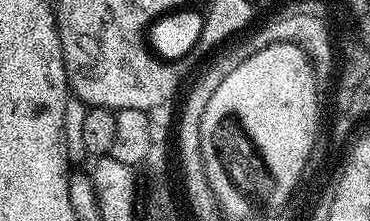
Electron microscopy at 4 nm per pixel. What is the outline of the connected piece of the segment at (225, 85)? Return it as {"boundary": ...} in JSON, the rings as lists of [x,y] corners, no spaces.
{"boundary":[[[279,42],[254,52],[242,64],[238,64],[218,84],[218,92],[210,96],[206,112],[200,117],[202,150],[206,176],[213,192],[220,200],[228,194],[228,178],[248,198],[257,198],[263,204],[278,203],[288,186],[296,182],[303,158],[308,155],[307,146],[312,146],[312,130],[318,122],[316,111],[320,108],[320,94],[316,91],[318,79],[307,52],[290,42]]]}

